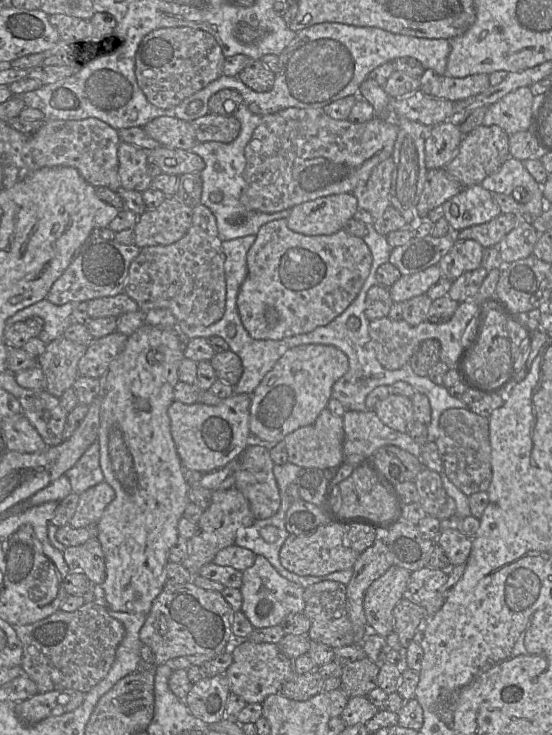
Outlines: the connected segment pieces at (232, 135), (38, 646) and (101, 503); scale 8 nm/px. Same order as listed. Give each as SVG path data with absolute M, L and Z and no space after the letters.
M208 113L191 122L196 141L203 143L217 141L232 142L240 132L240 122L234 116L223 116Z
M96 601L85 603L74 612L60 609L35 623L12 627L23 648L20 666L37 685L39 693L64 689L88 693L108 675L115 661L116 650L125 635L123 624L109 615L105 605L98 604Z
M105 481L88 488L79 495L75 512L68 524L73 528L96 524L114 498L113 488Z

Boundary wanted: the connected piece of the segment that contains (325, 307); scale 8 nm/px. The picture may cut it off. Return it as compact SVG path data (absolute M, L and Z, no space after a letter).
M277 219L261 226L255 236L247 252L247 276L237 295L242 324L255 339L282 339L330 323L356 298L372 265L372 253L364 239L344 229L331 235L304 235L290 230L286 219Z

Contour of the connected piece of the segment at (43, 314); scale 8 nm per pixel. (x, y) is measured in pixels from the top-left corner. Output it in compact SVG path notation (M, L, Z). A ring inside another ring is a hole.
M46 298L16 312L6 320L6 326L11 326L18 321L39 316L44 320L44 325L37 336L45 344L63 336L67 327L72 324L70 315L80 302L67 302L55 305Z

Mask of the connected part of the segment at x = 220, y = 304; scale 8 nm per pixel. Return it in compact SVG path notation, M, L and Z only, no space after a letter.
M199 203L193 207L191 225L182 238L169 245L153 245L140 249L138 256L129 266L124 293L132 298L143 311L169 309L178 323L209 326L217 322L224 315L226 302L225 254L221 243L214 214Z

